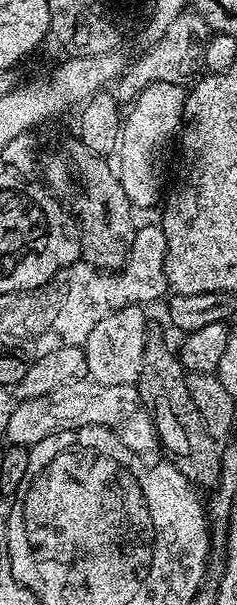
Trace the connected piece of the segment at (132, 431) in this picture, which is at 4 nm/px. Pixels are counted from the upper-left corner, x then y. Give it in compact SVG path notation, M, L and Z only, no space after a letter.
M80 382L78 397L87 397L87 401L80 404L87 405L87 409L79 409L76 426L100 425L113 431L119 431L123 442L131 451L138 455L141 463L155 468L162 462L162 442L158 438L157 427L152 416L143 408L138 386L134 385L100 385L94 382Z

